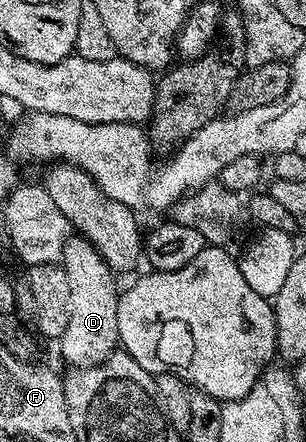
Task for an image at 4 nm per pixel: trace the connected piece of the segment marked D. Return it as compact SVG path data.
M69 238L64 244L62 267L66 282L70 282L70 302L66 330L60 335L58 347L68 366L95 366L117 351L118 302L117 273L112 271L98 254L98 250L83 238Z

